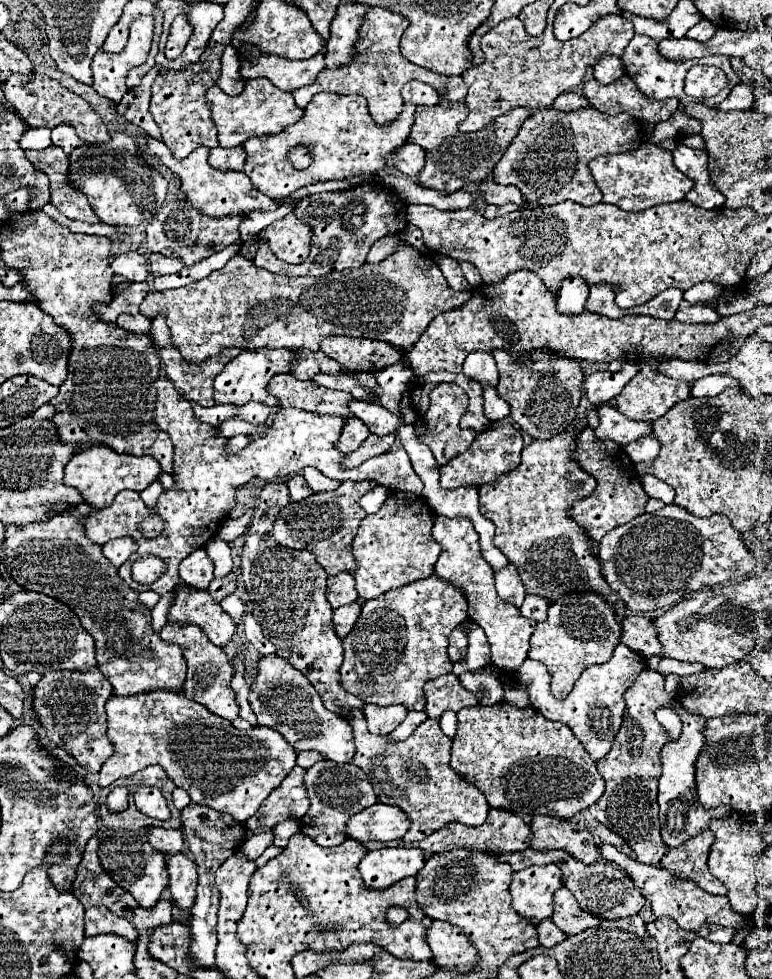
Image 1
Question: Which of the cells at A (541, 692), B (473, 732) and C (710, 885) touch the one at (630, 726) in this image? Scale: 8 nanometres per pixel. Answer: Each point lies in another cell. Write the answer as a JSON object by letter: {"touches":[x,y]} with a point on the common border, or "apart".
{"A":{"touches":[622,717]},"B":{"touches":[604,784]},"C":{"touches":[661,857]}}

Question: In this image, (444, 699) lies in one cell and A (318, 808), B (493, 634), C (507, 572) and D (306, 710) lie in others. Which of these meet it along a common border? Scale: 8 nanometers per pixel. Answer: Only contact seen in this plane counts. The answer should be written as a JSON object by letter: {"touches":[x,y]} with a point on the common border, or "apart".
{"A":"apart","B":"apart","C":"apart","D":"apart"}

